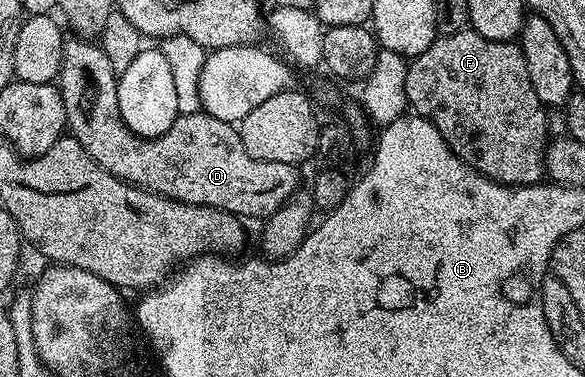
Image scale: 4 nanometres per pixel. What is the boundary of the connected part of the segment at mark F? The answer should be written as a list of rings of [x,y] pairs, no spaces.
[[[471,29],[441,35],[432,42],[430,49],[409,62],[406,97],[409,108],[431,121],[434,129],[442,133],[446,145],[450,145],[456,156],[480,175],[496,183],[505,183],[507,187],[529,187],[545,178],[544,151],[550,142],[549,112],[538,101],[534,85],[530,85],[526,57],[519,42],[490,41]]]

